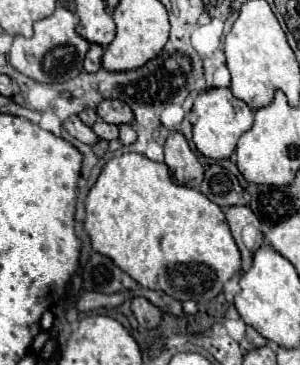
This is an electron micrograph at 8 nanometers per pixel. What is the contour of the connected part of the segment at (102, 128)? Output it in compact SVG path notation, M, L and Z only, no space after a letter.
M98 118L98 122L92 126L92 130L98 134L100 140L116 140L118 138L118 126L116 124L108 124L102 118Z

